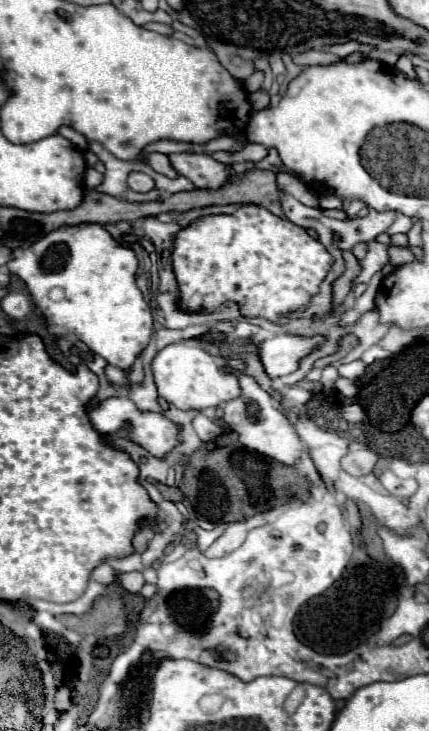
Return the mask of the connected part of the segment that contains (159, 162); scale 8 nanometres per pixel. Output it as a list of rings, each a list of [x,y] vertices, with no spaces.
[[[150,153],[150,155],[146,157],[146,161],[148,161],[148,165],[150,165],[154,171],[158,171],[158,173],[162,173],[162,175],[168,175],[168,177],[178,177],[178,173],[170,167],[170,161],[168,161],[166,155],[162,155],[162,153]]]

